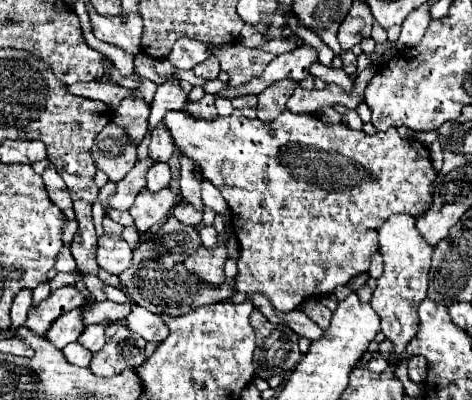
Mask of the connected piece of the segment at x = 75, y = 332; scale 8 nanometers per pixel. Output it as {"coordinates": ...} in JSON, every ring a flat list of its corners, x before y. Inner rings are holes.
{"coordinates":[[71,310,71,312,59,316,59,318,53,322,53,324,49,326,49,332,47,332,45,336,47,336,47,340,49,340,55,348,63,350,65,344,75,342,75,340,81,336,83,328,85,328,85,326,83,326,83,322,81,322,79,310]]}

